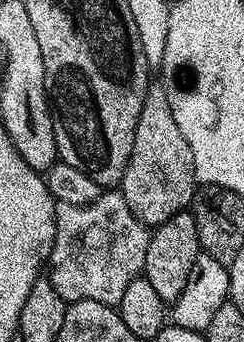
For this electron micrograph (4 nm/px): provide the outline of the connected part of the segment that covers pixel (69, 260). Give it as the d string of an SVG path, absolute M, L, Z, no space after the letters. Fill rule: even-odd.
M119 191L101 192L98 199L89 205L75 205L74 203L56 203L56 234L54 247L50 258L50 280L54 291L62 295L65 303L94 299L94 303L106 303L113 307L119 306L126 287L136 277L144 272L146 263L146 247L150 236L149 226L143 225L126 207L126 199Z

